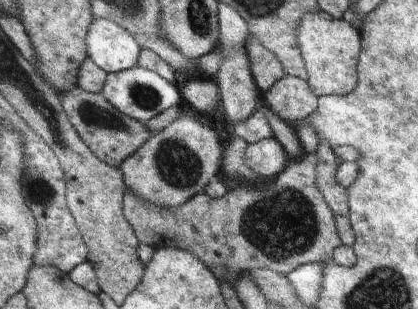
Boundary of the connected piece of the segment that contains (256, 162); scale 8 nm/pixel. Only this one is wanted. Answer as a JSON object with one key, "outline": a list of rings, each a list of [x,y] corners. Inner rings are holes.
{"outline":[[[274,136],[248,144],[245,158],[246,165],[266,179],[273,179],[282,173],[291,161],[286,150]]]}

